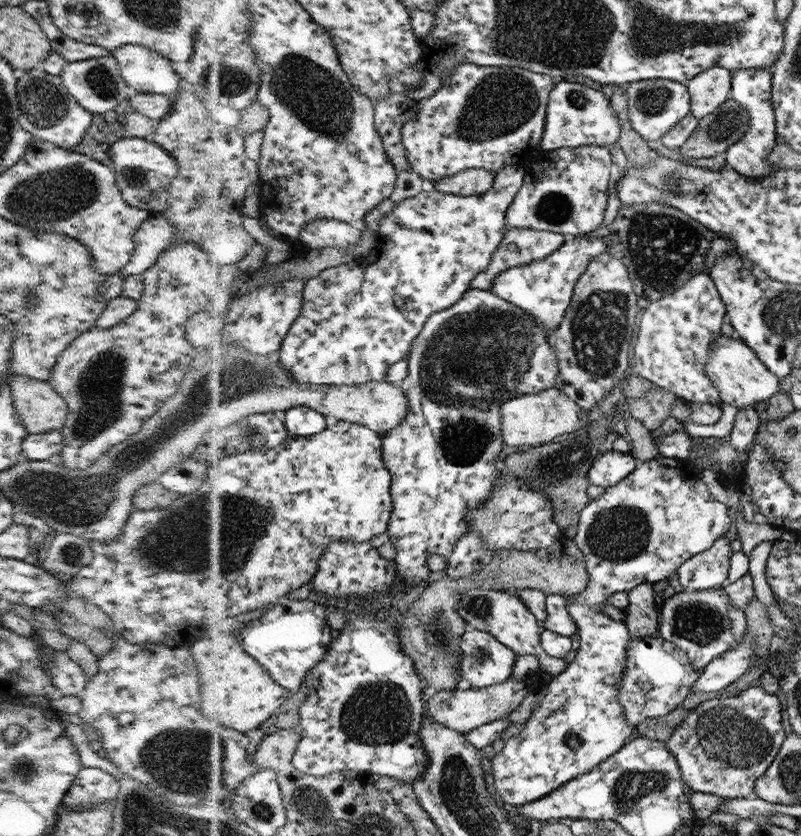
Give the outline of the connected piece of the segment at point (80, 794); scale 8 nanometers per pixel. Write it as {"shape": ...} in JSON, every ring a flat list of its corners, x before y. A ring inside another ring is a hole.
{"shape":[[82,767,63,805,70,811,88,810,104,802,116,802,119,789,120,782,112,774,98,768]]}

